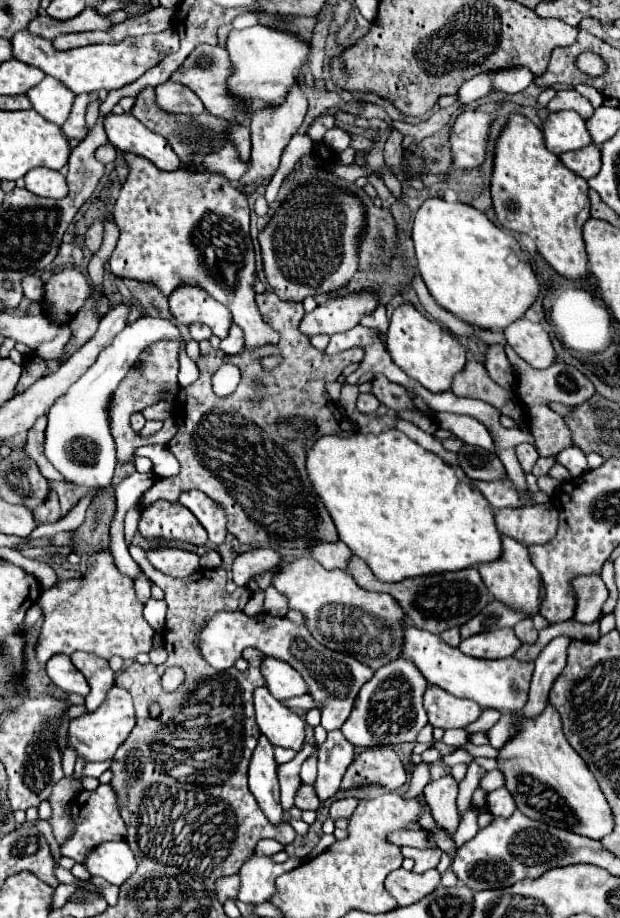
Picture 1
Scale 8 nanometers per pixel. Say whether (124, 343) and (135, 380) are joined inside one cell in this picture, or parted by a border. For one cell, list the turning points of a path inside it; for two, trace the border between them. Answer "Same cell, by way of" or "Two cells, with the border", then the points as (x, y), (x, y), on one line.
Two cells, with the border (111, 429), (111, 400), (114, 398), (116, 389), (118, 389), (119, 384), (122, 383), (125, 376), (130, 372), (138, 357), (151, 344), (161, 341)

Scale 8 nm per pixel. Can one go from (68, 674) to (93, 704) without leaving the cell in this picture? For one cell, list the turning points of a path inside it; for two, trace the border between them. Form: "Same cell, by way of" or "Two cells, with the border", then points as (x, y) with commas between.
Two cells, with the border (70, 656), (74, 667), (82, 673), (90, 686), (90, 692), (85, 696)

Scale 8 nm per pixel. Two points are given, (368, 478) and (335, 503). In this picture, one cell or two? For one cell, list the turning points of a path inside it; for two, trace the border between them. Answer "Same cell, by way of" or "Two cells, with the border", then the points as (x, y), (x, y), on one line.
Same cell, by way of (352, 495)

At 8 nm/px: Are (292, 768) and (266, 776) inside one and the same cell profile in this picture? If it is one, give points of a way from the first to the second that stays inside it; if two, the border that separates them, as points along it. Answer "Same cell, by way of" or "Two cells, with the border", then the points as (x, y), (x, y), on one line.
Two cells, with the border (277, 768), (279, 786), (281, 791), (281, 806), (283, 811), (284, 822)

